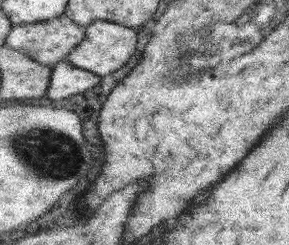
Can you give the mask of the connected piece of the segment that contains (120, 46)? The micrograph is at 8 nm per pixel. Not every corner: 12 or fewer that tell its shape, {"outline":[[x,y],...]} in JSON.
{"outline":[[97,21],[68,62],[107,77],[137,51],[139,31]]}

